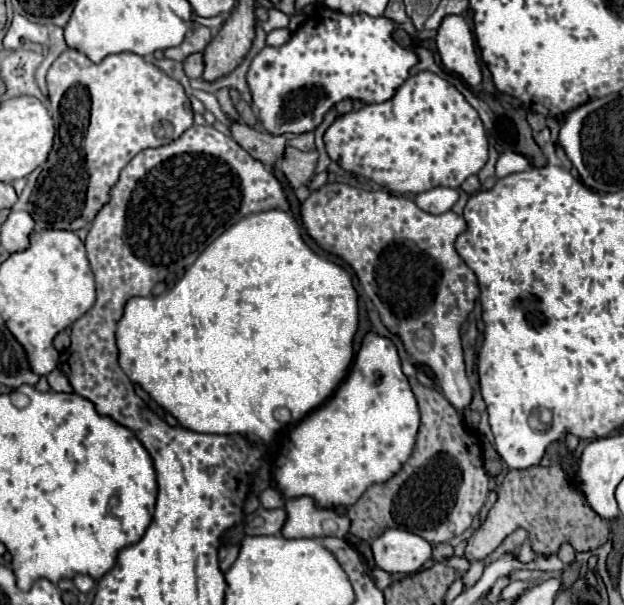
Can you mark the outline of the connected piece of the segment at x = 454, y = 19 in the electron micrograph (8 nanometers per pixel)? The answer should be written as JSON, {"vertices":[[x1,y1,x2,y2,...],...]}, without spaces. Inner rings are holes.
{"vertices":[[445,16,437,28,437,50,443,64,461,74,467,84,475,86,481,82,479,60,475,54,475,40,463,16]]}

